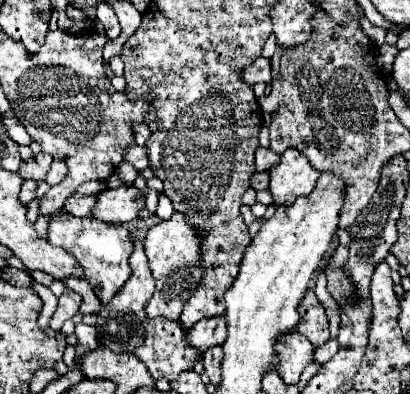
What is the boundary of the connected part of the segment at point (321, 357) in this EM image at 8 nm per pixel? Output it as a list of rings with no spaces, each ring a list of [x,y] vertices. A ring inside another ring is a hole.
[[[328,340],[324,346],[320,346],[320,348],[314,352],[312,362],[316,362],[316,364],[326,364],[336,352],[338,352],[338,342],[336,342],[336,340]]]

